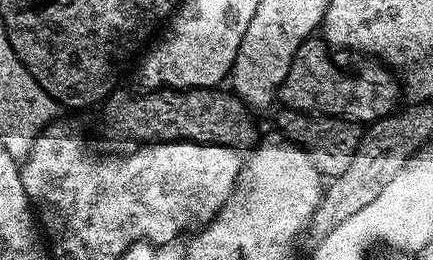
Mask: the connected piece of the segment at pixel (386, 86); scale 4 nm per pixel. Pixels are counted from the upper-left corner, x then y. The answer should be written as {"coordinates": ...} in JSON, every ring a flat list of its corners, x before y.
{"coordinates":[[313,37,301,45,278,92,279,102,284,102,285,108,329,117,343,117,360,125,371,125,385,115,393,114,397,106,398,79,387,66,368,61,365,62,368,63,365,67,357,69,356,75,343,75,332,64,328,54,330,51,323,38]]}

